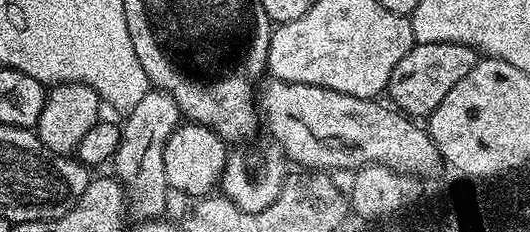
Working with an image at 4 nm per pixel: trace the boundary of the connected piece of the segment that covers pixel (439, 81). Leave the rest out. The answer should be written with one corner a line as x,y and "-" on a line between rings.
415,43
414,48
401,59
400,65
396,65
396,69
392,69
388,95
394,98
392,100
393,106
410,117
418,117
414,115
428,117
436,109
436,105
440,105
440,101
444,101
444,97
448,97
449,91
460,82
460,77
466,76
478,64
479,58
479,52
468,45
460,45
459,43

